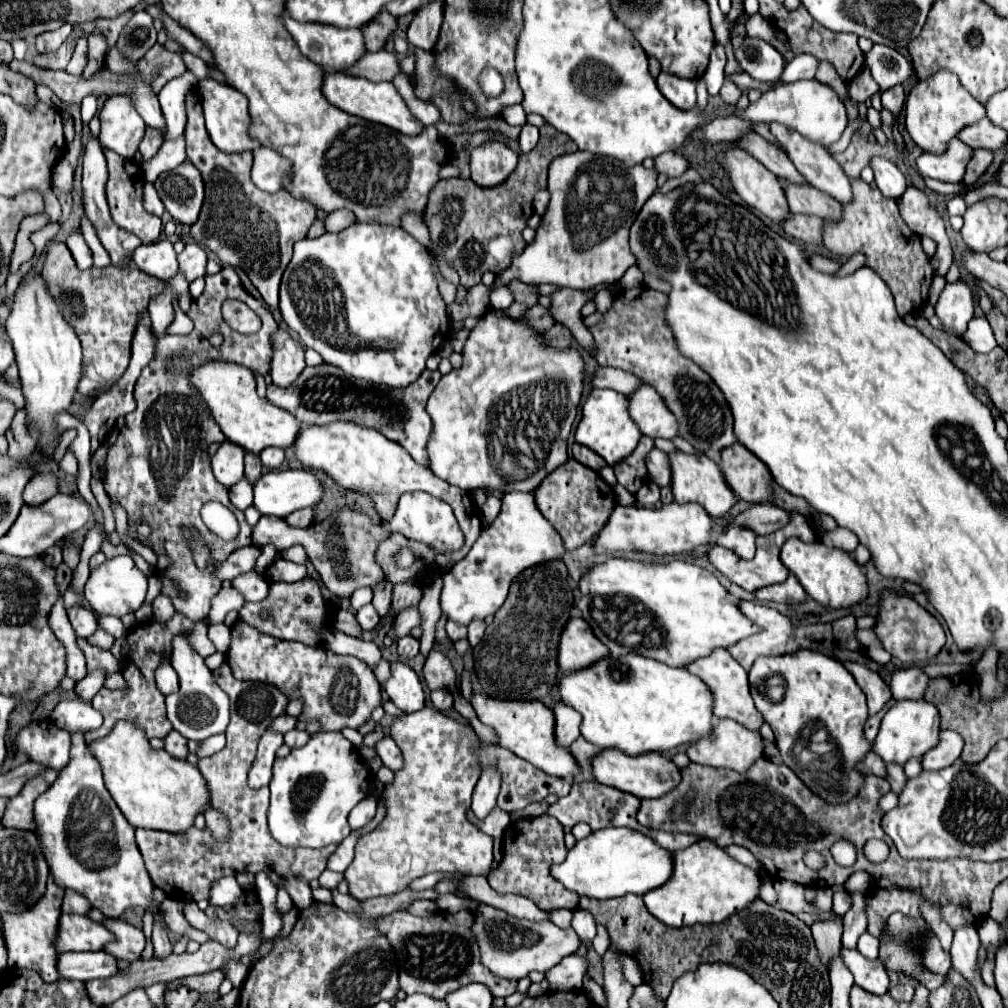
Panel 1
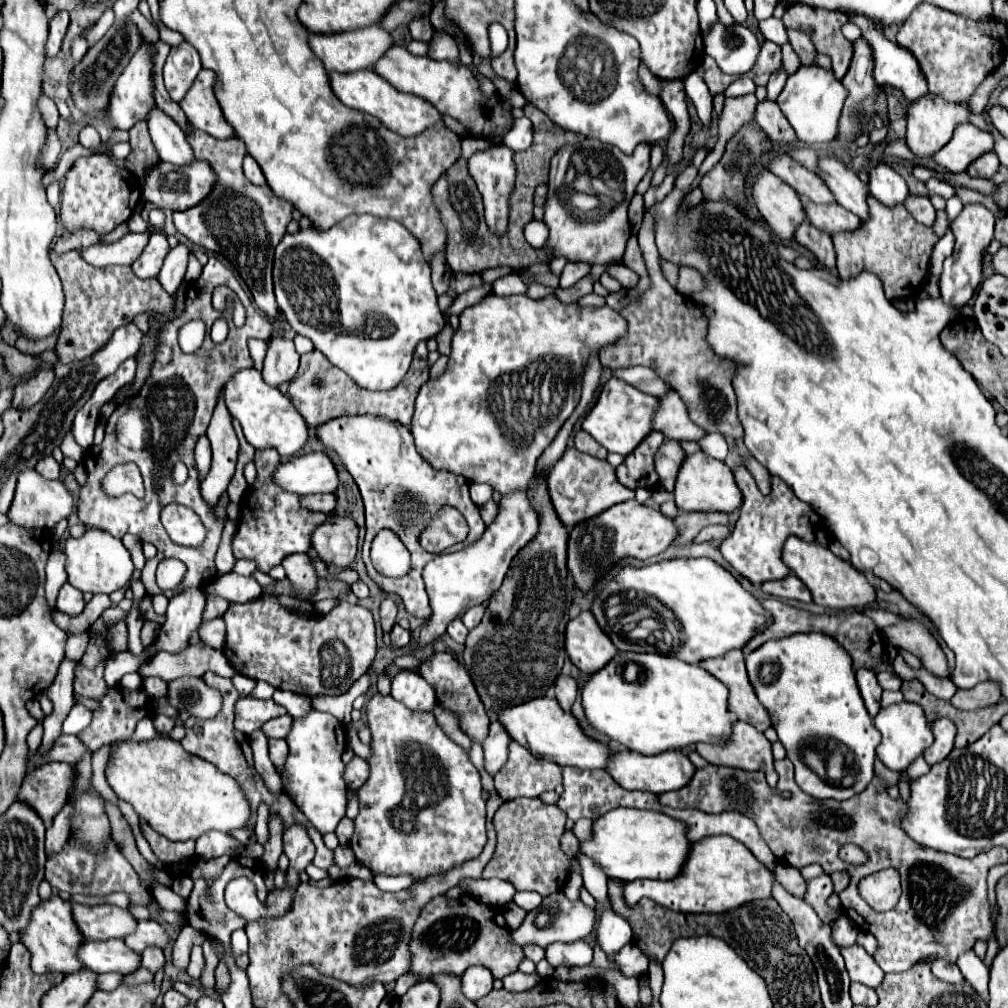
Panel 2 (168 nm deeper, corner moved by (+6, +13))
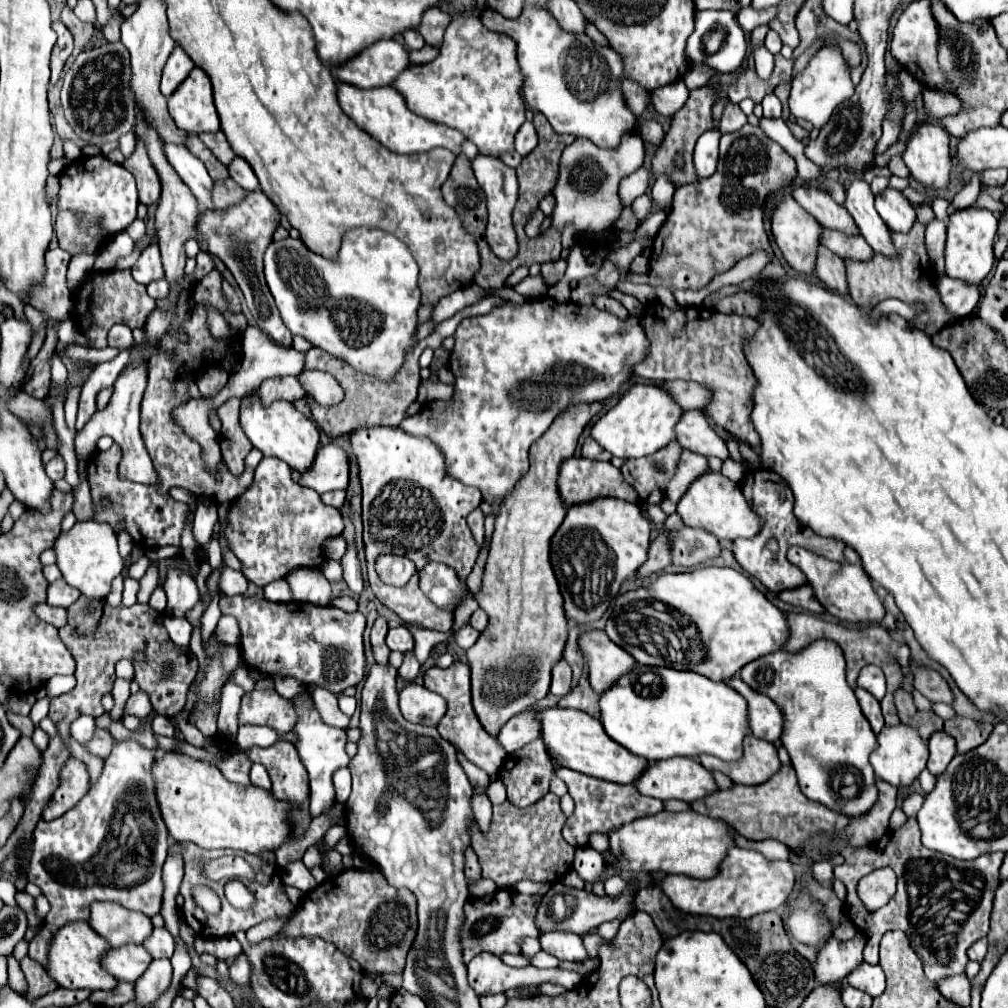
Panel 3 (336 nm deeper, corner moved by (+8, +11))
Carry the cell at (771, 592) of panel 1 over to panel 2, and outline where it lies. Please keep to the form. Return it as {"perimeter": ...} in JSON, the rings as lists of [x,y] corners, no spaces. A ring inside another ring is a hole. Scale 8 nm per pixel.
{"perimeter":[[[792,573],[788,577],[780,579],[780,581],[766,581],[766,583],[760,585],[760,589],[764,593],[770,593],[770,595],[780,597],[780,599],[798,599],[798,601],[806,601],[806,603],[812,601],[810,591]]]}

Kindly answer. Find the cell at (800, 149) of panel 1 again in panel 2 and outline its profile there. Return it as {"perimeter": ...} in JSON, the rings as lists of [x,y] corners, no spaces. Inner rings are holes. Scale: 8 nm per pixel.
{"perimeter":[[[820,157],[816,173],[842,207],[856,213],[860,219],[868,217],[868,185],[862,183],[854,171],[850,171],[836,157]]]}

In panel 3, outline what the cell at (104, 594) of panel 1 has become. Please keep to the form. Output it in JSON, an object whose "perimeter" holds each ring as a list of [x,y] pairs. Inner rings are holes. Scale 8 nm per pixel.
{"perimeter":[[[76,523],[70,531],[62,531],[56,537],[52,549],[56,553],[56,565],[60,567],[64,581],[90,599],[106,599],[112,579],[120,575],[124,567],[124,559],[120,557],[116,545],[116,533],[108,523]]]}

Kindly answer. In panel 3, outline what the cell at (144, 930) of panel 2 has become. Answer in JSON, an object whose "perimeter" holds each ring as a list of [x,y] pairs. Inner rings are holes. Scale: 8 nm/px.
{"perimeter":[[[166,927],[154,929],[154,933],[144,941],[144,947],[156,959],[160,959],[160,957],[170,959],[172,953],[174,953],[174,939],[172,939],[172,935],[170,935],[170,931]]]}

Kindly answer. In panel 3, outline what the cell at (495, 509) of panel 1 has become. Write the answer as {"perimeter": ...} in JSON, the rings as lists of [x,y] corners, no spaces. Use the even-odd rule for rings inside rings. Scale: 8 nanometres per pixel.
{"perimeter":[[[476,507],[468,517],[466,517],[466,523],[474,535],[474,541],[478,543],[478,547],[482,549],[482,541],[484,541],[484,515],[480,511],[480,507]]]}

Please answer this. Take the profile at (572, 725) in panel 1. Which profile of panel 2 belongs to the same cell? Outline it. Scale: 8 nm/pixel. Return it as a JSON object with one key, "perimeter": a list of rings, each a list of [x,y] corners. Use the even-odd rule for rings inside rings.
{"perimeter":[[[560,675],[556,679],[556,701],[564,711],[570,711],[570,707],[576,701],[576,695],[578,695],[578,683],[572,677]]]}

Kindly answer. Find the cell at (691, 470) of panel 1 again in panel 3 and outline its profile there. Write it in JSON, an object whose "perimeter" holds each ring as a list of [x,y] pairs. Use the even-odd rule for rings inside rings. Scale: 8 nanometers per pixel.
{"perimeter":[[[706,473],[704,477],[698,477],[686,495],[678,503],[678,515],[682,517],[686,527],[704,529],[712,533],[718,541],[734,541],[738,537],[754,537],[762,529],[762,519],[750,509],[748,501],[744,499],[738,483],[730,481],[722,473]]]}

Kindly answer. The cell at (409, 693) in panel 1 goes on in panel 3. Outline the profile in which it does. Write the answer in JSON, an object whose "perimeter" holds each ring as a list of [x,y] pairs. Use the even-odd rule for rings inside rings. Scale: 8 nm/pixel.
{"perimeter":[[[406,683],[400,691],[400,711],[410,723],[438,727],[440,719],[446,715],[446,707],[446,701],[424,685]]]}

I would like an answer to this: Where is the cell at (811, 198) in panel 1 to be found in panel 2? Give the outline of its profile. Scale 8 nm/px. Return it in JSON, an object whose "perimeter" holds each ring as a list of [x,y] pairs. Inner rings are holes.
{"perimeter":[[[802,197],[802,205],[806,211],[806,219],[826,231],[828,235],[836,231],[850,231],[860,225],[860,217],[856,217],[852,211],[846,211],[838,203],[828,203],[828,205],[818,205],[810,199]]]}

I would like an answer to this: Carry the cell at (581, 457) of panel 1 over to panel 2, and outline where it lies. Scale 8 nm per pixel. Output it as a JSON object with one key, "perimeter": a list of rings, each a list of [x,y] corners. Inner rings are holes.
{"perimeter":[[[578,431],[574,435],[574,447],[582,453],[588,453],[588,455],[596,457],[596,459],[606,459],[606,455],[608,455],[608,451],[596,439],[592,439],[586,431]]]}

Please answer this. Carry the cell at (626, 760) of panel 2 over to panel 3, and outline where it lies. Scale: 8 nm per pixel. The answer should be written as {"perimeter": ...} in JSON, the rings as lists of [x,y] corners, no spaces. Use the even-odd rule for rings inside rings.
{"perimeter":[[[674,757],[670,761],[650,763],[650,767],[642,773],[642,777],[638,777],[636,787],[642,795],[650,795],[650,797],[656,797],[660,801],[680,799],[680,801],[686,801],[686,803],[704,799],[706,795],[712,795],[714,791],[718,791],[718,785],[716,785],[712,773],[708,769],[704,769],[700,763],[696,763],[694,759],[688,759],[688,757]]]}

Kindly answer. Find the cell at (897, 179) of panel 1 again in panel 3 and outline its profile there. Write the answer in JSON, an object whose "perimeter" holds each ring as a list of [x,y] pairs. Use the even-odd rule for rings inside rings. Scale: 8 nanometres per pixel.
{"perimeter":[[[890,187],[876,197],[876,211],[886,221],[890,231],[896,233],[908,233],[916,223],[914,207],[902,197],[900,191],[894,191]]]}

